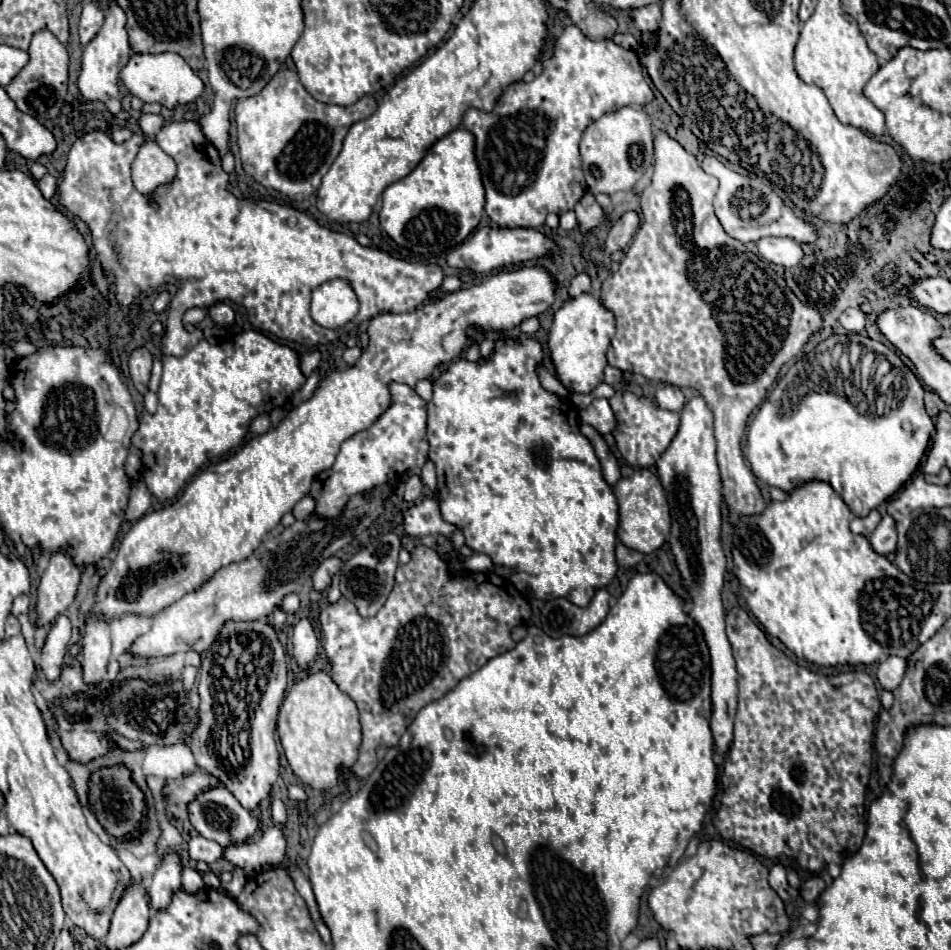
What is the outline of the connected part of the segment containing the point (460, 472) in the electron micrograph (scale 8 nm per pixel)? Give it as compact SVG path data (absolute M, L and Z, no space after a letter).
M504 339L504 341L496 341L496 347L494 347L490 359L486 359L486 361L478 361L478 363L470 363L466 359L452 361L448 365L448 369L436 379L434 397L428 403L428 431L426 431L428 443L430 443L428 457L434 461L436 473L438 473L436 497L440 501L442 517L444 517L444 521L454 523L458 529L462 529L468 547L472 547L478 553L486 553L494 561L494 565L510 567L514 571L510 581L518 589L530 589L536 599L550 601L556 597L566 597L574 605L586 607L590 603L590 599L594 597L594 593L598 589L606 587L618 571L618 563L614 557L616 529L618 529L618 503L616 503L616 497L614 497L610 485L602 477L602 469L600 469L598 457L592 449L592 443L578 429L580 423L578 423L574 405L562 403L554 393L548 393L542 389L538 375L534 371L536 365L542 361L542 357L544 357L544 353L542 353L540 343L536 343L532 339L520 339L520 341Z

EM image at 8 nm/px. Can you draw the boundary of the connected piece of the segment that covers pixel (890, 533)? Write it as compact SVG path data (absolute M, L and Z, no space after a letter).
M888 513L882 515L882 521L874 529L874 533L868 537L868 541L870 541L872 549L880 555L894 553L894 549L896 549L896 523Z

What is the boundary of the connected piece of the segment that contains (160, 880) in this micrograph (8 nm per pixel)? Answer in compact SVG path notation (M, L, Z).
M176 851L166 853L148 887L152 909L162 909L170 903L172 895L180 889L180 875L182 875L180 855Z

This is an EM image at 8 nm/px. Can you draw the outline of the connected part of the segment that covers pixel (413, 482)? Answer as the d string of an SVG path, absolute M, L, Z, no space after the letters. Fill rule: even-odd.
M412 475L406 485L404 485L404 499L406 501L416 501L424 491L424 485L422 485L422 479L418 475Z

